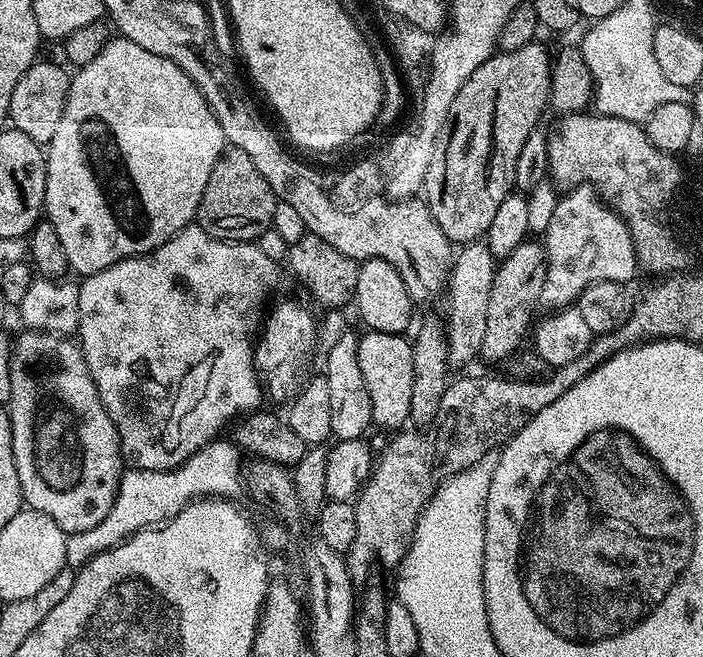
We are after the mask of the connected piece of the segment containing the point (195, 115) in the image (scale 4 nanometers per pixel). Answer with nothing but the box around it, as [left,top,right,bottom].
[44,38,226,278]

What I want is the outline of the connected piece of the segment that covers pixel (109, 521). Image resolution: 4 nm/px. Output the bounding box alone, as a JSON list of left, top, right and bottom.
[66,438,242,569]

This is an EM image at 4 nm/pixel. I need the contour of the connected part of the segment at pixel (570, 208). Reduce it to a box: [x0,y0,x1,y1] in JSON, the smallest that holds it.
[542,184,638,310]

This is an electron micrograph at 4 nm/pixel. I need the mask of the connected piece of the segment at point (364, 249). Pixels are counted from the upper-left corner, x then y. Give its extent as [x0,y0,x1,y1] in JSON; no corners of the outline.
[302,195,454,305]

